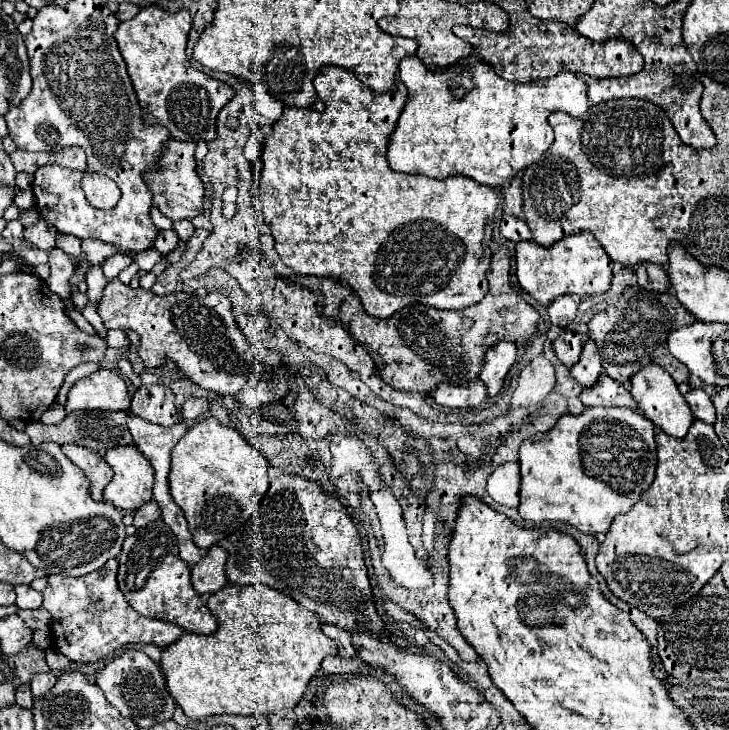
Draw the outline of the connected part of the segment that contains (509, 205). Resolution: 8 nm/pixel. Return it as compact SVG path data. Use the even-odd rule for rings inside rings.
M516 176L510 186L504 190L504 210L512 216L522 216L522 178Z

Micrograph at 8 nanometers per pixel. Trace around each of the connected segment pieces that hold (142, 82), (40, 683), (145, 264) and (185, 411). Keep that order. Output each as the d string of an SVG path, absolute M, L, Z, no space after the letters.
M148 6L142 8L132 20L120 22L114 36L142 106L144 122L152 126L162 124L176 140L212 142L216 136L218 112L234 96L234 90L188 62L184 50L190 30L190 12L180 10L176 14L168 14L158 6Z
M36 674L34 678L32 678L32 682L30 682L30 688L32 688L32 694L34 694L34 698L38 698L38 696L44 696L54 684L56 684L56 676L46 676L46 674Z
M154 248L140 252L138 256L134 256L134 262L142 268L142 270L152 270L152 266L162 258L160 252L156 252Z
M190 398L190 400L186 400L184 402L184 406L182 406L182 410L180 410L180 416L182 418L192 418L192 420L196 420L196 418L200 418L204 412L208 412L208 408L210 408L210 400L206 400L206 398Z

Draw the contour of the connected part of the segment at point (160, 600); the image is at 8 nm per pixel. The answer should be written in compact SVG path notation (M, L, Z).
M162 520L150 522L146 528L140 528L136 534L126 538L120 554L118 586L124 592L128 604L148 618L180 624L192 634L208 636L216 632L216 618L192 588L190 568L178 556L178 540Z

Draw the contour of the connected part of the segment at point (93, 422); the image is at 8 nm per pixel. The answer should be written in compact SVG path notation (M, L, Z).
M78 410L66 416L60 424L56 426L46 426L42 422L30 422L26 424L26 434L30 436L32 444L42 444L42 442L56 442L56 444L82 444L86 448L92 448L100 456L104 456L108 450L116 446L128 446L134 444L132 436L128 434L130 430L126 428L126 418L130 412L102 412L102 410Z

